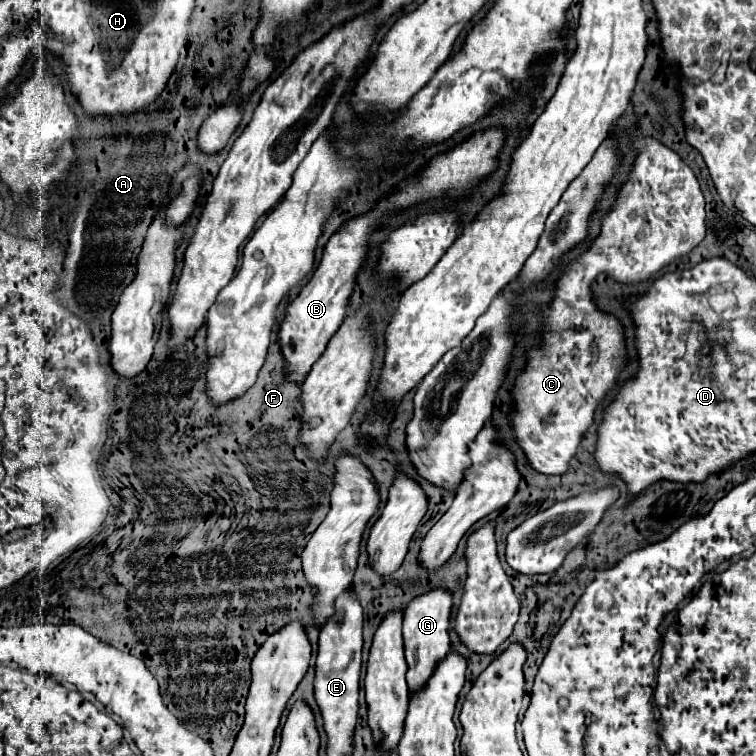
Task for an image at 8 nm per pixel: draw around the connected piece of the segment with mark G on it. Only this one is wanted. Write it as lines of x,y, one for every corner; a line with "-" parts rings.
435,587
419,597
415,597
403,617
403,641
405,641
405,659
409,665
407,671
407,683
409,689
417,689
429,673
433,673
433,665
441,661
441,657
449,649
449,625
451,625
451,607
453,607
453,591
447,587

